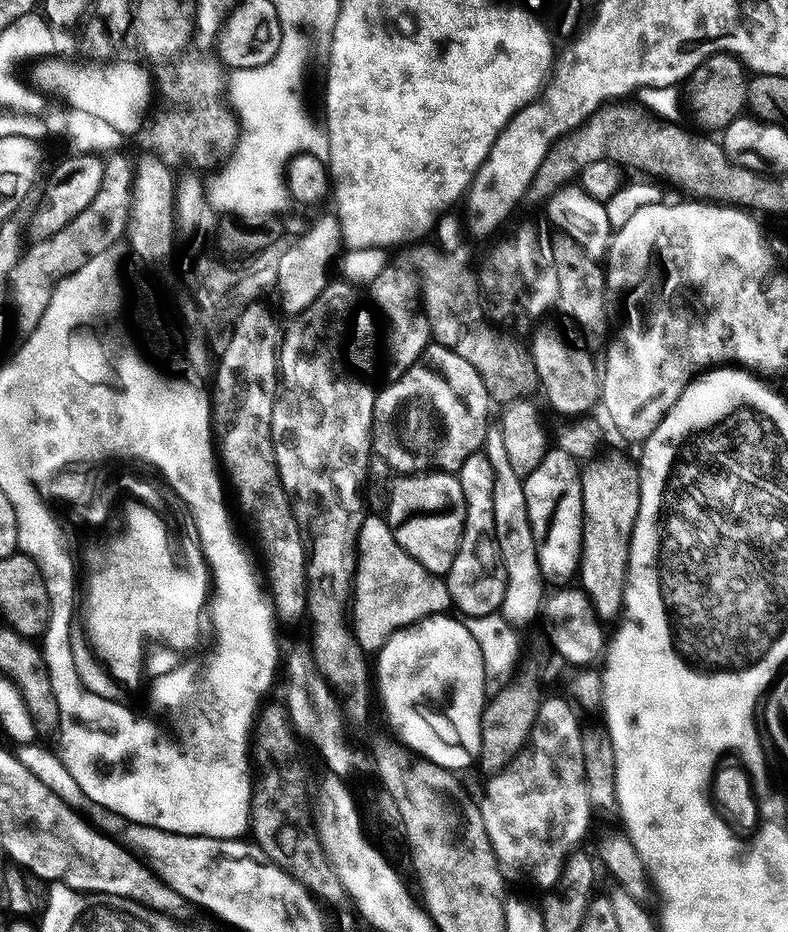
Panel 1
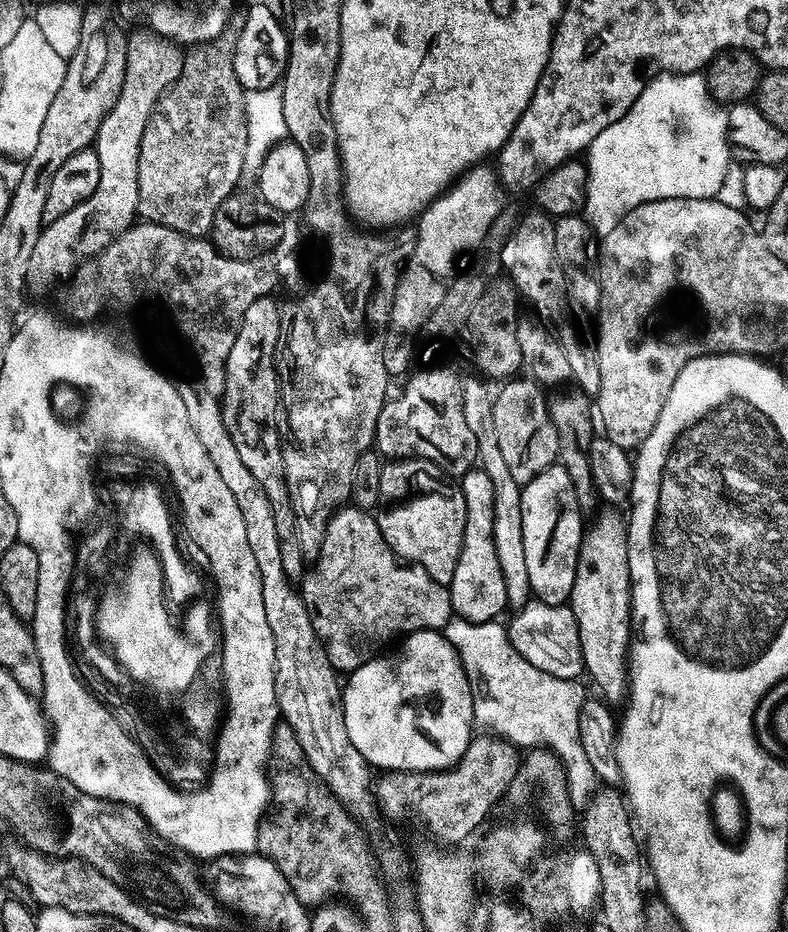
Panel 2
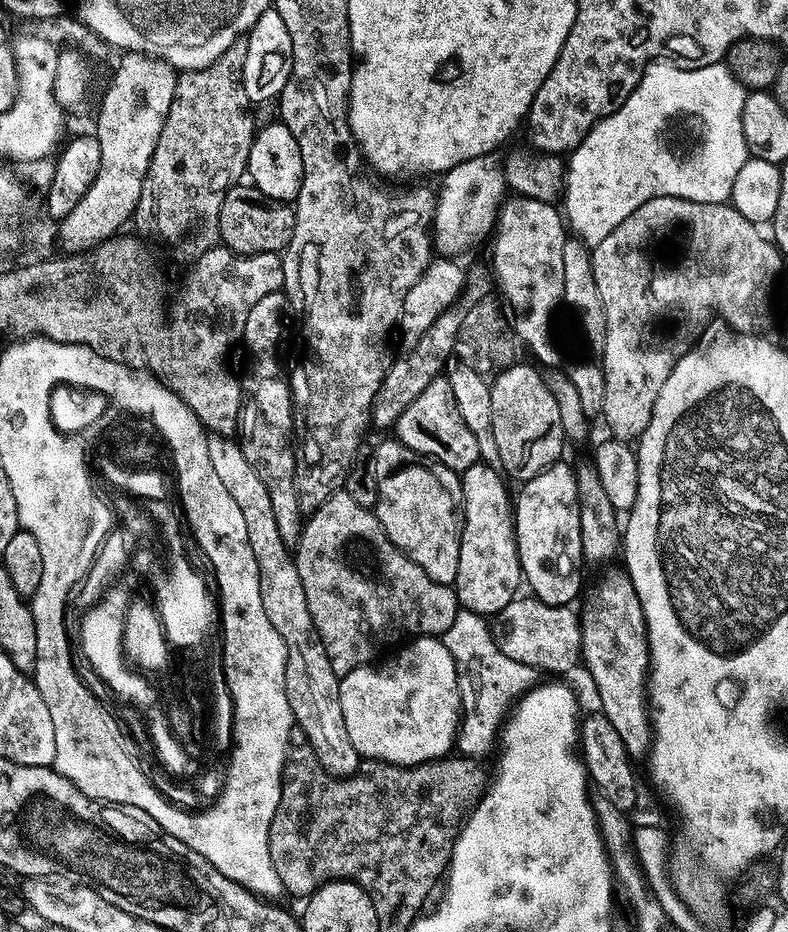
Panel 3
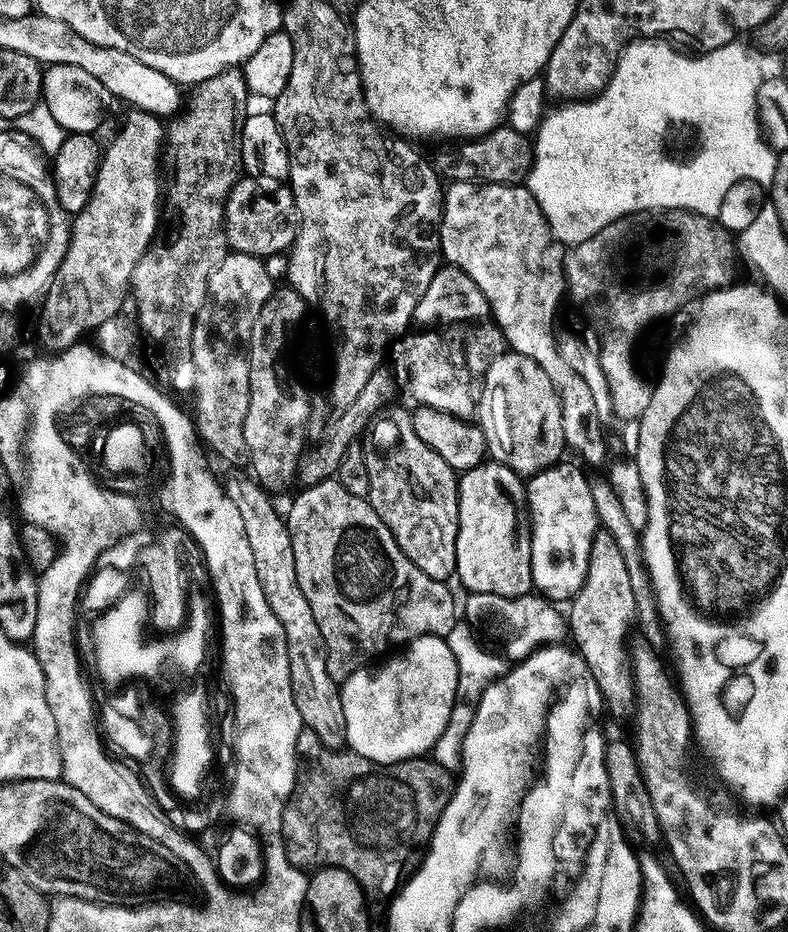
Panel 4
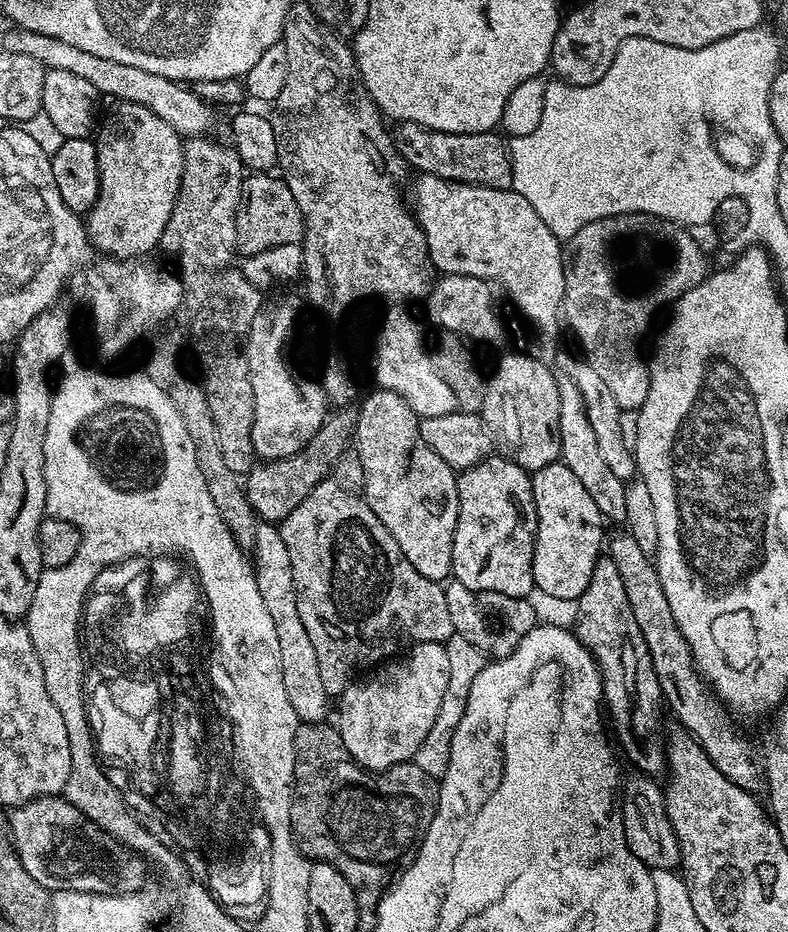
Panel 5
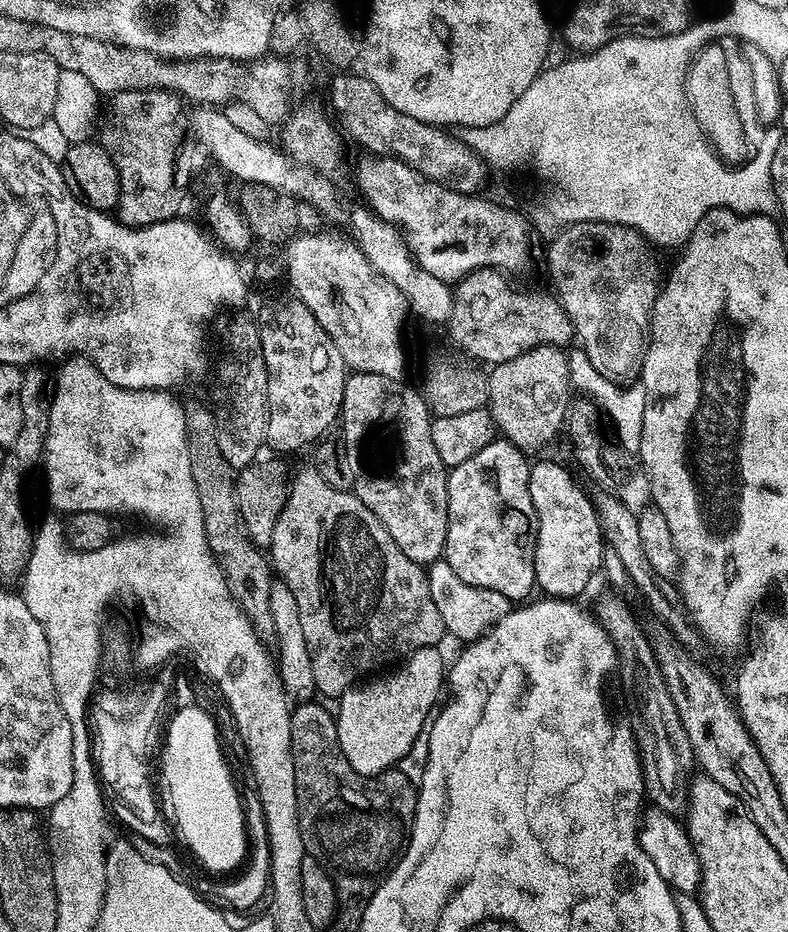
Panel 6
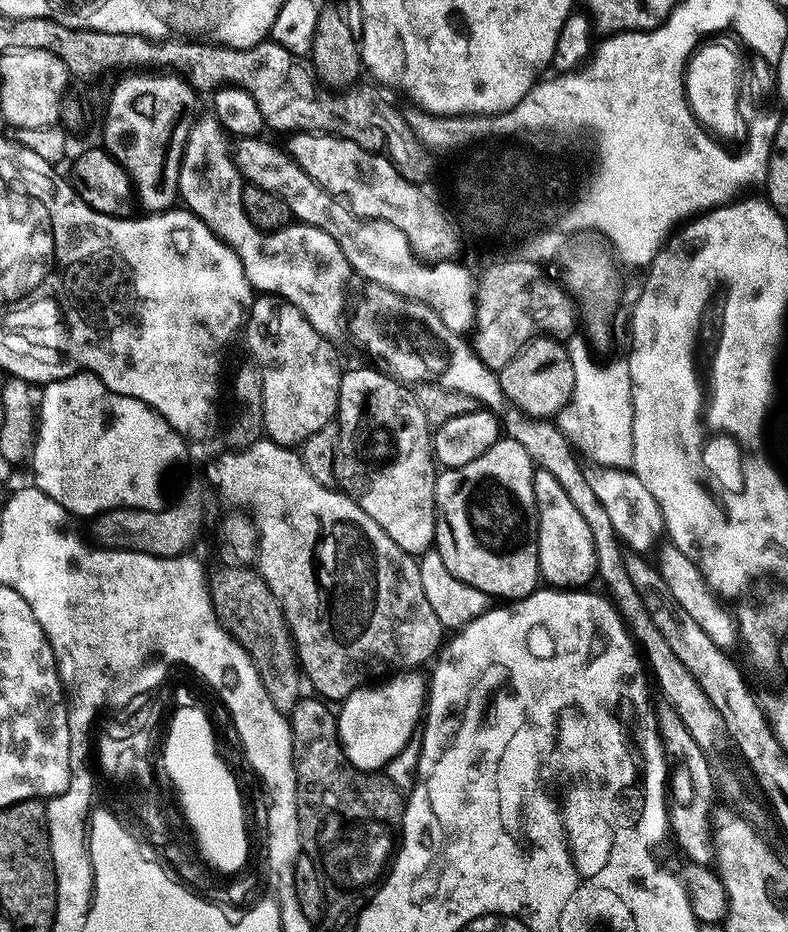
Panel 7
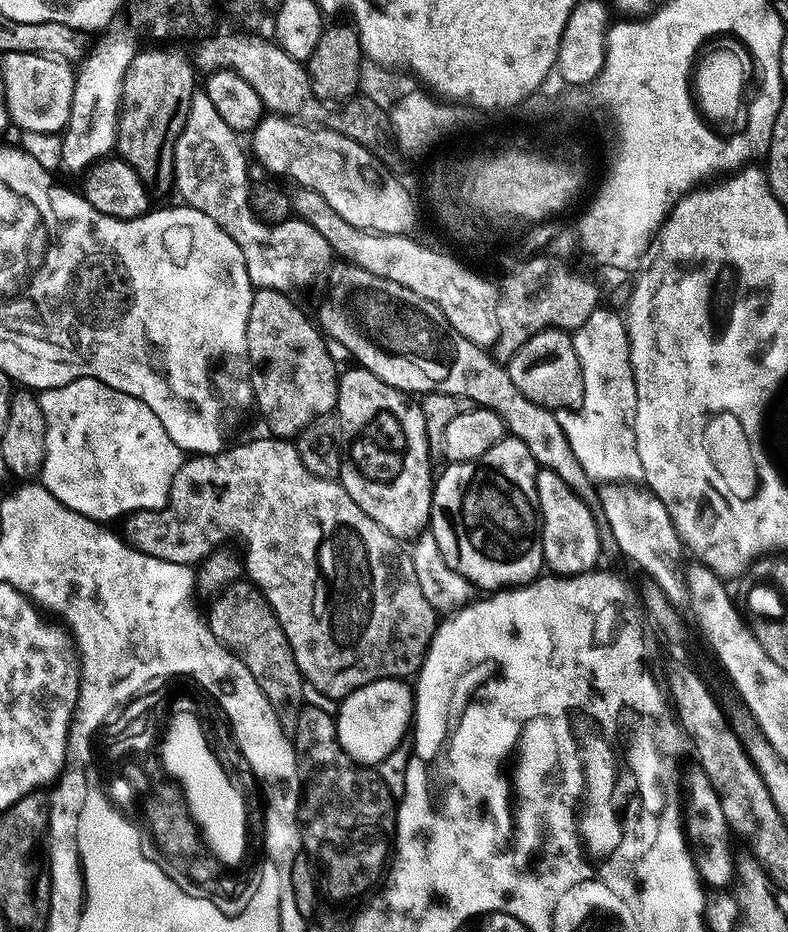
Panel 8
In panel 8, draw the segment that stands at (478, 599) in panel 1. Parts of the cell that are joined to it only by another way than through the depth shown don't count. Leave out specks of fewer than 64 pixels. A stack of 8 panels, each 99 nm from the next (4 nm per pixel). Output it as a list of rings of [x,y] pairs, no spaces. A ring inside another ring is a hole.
[[[509,434],[502,442],[490,446],[482,458],[449,463],[447,467],[441,476],[439,473],[435,477],[430,517],[430,531],[446,566],[464,576],[476,590],[503,590],[533,583],[545,567],[544,533],[536,489],[538,465],[534,454],[526,450],[526,442]]]

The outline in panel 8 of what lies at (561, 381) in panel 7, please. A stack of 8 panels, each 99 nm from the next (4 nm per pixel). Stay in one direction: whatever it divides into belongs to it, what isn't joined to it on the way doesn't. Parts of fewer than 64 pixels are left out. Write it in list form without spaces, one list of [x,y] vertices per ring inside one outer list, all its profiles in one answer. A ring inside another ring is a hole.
[[[547,328],[534,338],[530,338],[513,354],[506,367],[510,374],[510,382],[543,408],[559,410],[562,408],[575,409],[580,403],[584,391],[584,379],[578,362],[578,354],[574,354],[574,342],[571,335],[563,328]]]

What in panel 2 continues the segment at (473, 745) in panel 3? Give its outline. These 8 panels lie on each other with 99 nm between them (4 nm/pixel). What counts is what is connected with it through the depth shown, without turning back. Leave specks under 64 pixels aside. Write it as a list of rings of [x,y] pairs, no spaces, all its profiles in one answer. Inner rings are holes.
[[[456,618],[449,623],[446,635],[460,655],[464,672],[468,675],[473,721],[484,727],[481,729],[517,746],[537,745],[544,734],[540,724],[554,722],[560,715],[575,715],[586,698],[586,692],[579,688],[575,679],[563,680],[532,666],[512,645],[503,623],[487,620],[471,624],[469,620]]]

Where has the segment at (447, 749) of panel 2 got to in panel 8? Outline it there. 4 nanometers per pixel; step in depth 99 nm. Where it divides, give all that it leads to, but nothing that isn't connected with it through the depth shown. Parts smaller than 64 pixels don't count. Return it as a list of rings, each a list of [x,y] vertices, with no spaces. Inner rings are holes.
[[[404,680],[370,682],[339,701],[340,712],[335,713],[338,742],[356,763],[379,766],[390,750],[405,743],[414,719],[414,692],[406,685]]]

